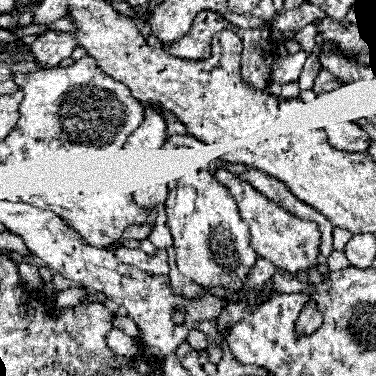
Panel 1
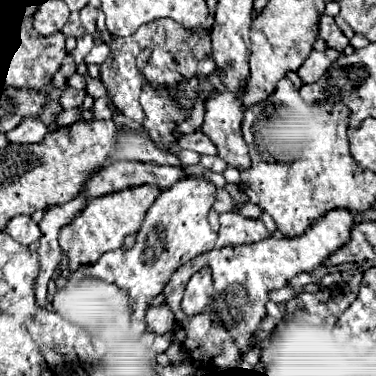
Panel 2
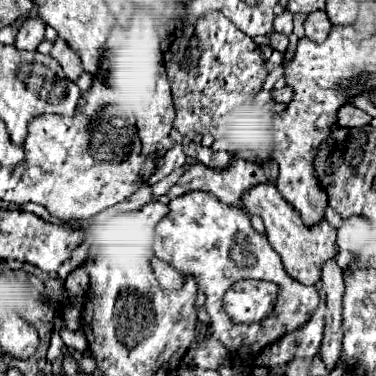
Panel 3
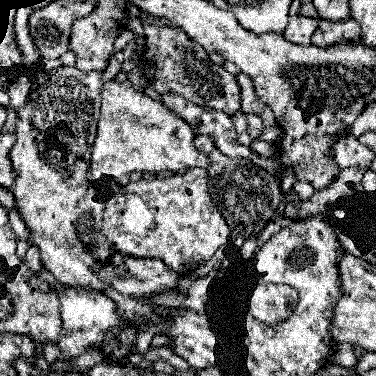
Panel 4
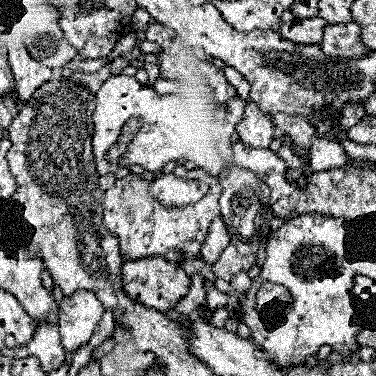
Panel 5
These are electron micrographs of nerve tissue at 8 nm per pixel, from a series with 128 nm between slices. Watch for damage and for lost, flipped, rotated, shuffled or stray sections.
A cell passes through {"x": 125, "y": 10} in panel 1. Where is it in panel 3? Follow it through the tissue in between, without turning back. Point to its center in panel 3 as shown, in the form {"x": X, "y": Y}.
{"x": 121, "y": 9}

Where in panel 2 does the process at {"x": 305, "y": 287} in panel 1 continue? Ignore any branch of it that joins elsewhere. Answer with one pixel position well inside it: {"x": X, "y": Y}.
{"x": 174, "y": 233}

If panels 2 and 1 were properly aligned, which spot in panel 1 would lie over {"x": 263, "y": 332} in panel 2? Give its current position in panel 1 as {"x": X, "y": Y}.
{"x": 112, "y": 348}

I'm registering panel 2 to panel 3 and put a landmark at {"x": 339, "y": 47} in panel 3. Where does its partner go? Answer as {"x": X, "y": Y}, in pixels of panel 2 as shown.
{"x": 30, "y": 40}

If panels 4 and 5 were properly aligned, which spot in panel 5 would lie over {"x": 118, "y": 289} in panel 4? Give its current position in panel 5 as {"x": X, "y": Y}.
{"x": 116, "y": 285}

